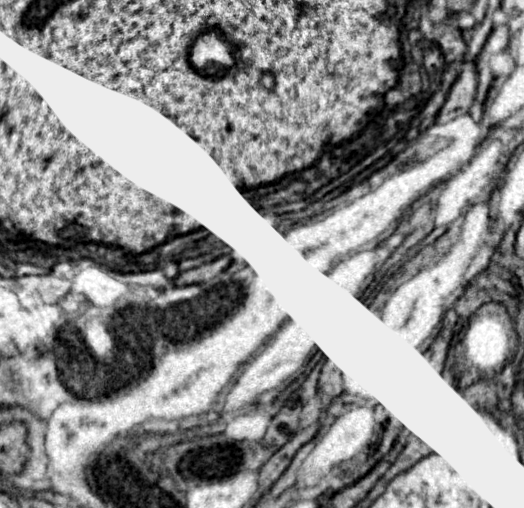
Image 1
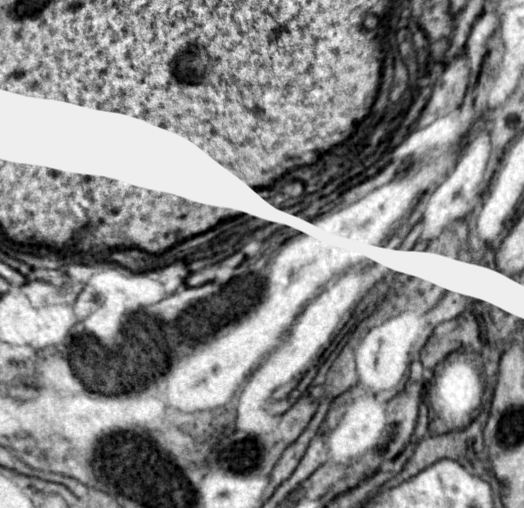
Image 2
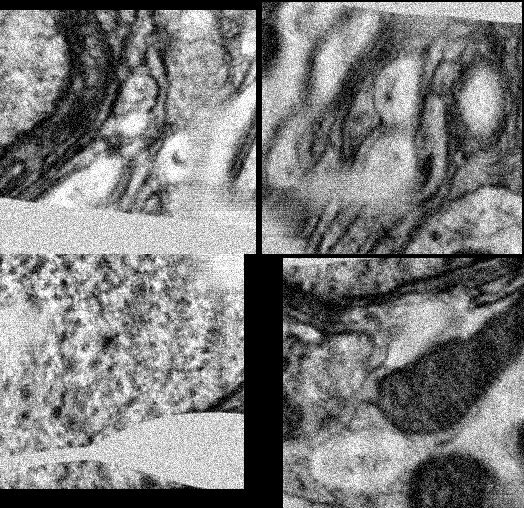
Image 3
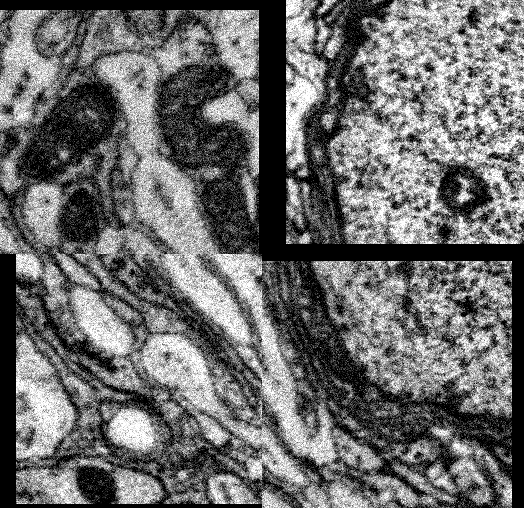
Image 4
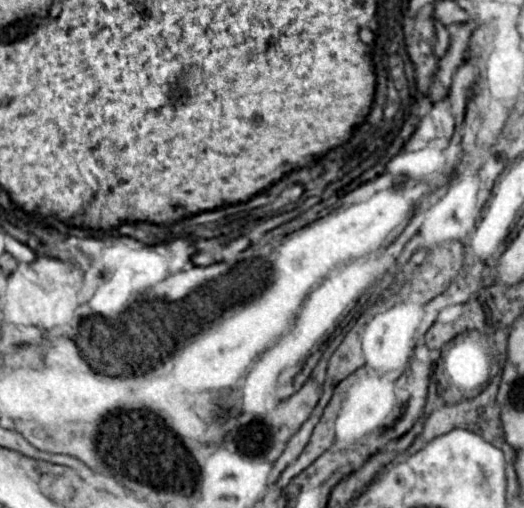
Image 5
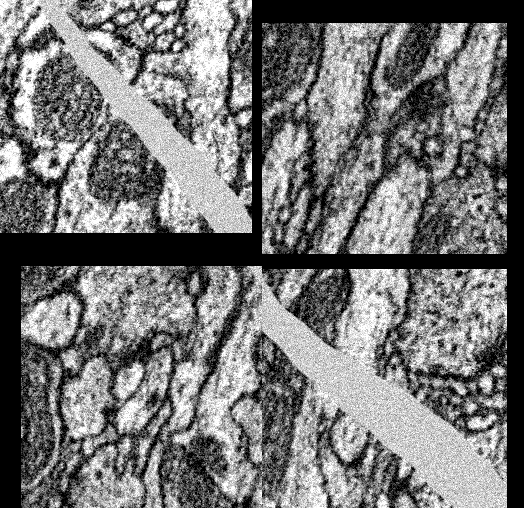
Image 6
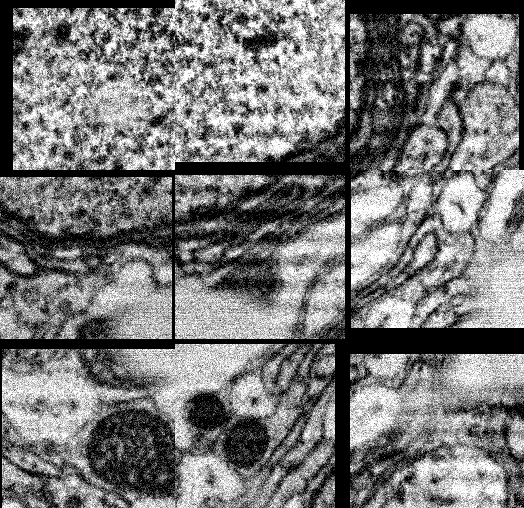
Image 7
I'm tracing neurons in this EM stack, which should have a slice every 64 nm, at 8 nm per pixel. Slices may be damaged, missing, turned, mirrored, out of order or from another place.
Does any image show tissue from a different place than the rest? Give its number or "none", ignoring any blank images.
6

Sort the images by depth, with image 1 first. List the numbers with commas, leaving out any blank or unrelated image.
1, 4, 2, 5, 3, 7

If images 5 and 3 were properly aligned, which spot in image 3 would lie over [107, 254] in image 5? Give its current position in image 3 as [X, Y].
[392, 313]

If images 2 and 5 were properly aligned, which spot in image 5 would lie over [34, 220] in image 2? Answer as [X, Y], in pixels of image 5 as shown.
[45, 186]

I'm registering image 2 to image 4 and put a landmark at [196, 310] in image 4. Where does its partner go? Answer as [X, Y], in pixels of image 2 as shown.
[328, 342]

